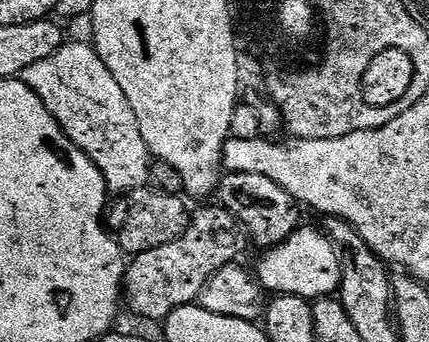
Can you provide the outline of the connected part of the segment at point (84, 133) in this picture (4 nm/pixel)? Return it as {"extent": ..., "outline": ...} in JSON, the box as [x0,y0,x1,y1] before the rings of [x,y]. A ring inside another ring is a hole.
{"extent":[23,43,154,193],"outline":[[[71,43],[30,65],[23,73],[24,82],[42,97],[61,129],[75,143],[82,144],[84,152],[98,165],[109,192],[131,193],[149,186],[154,156],[142,137],[126,93],[122,93],[122,85],[100,59],[95,46]]]}

